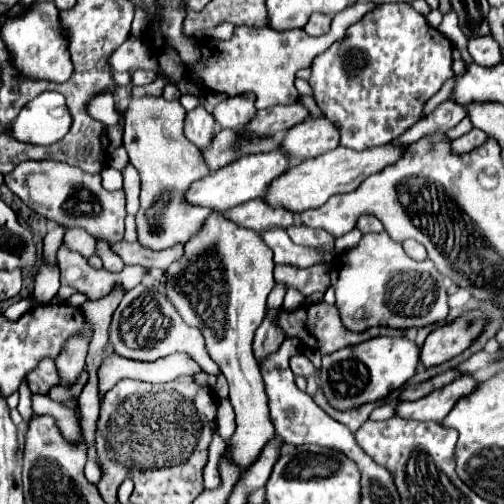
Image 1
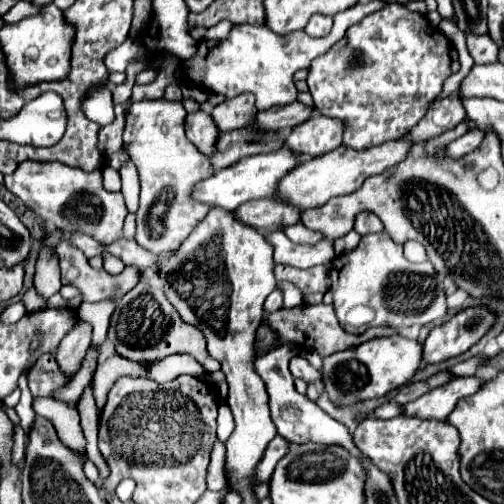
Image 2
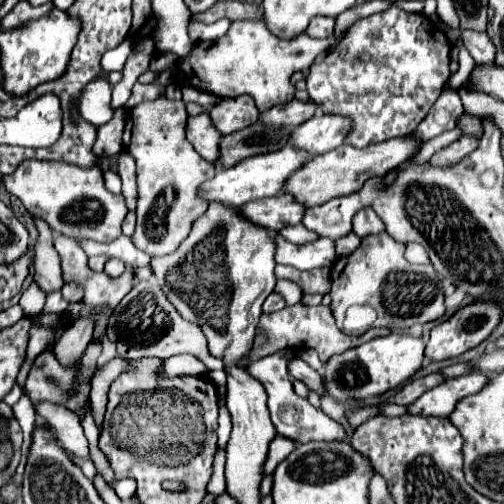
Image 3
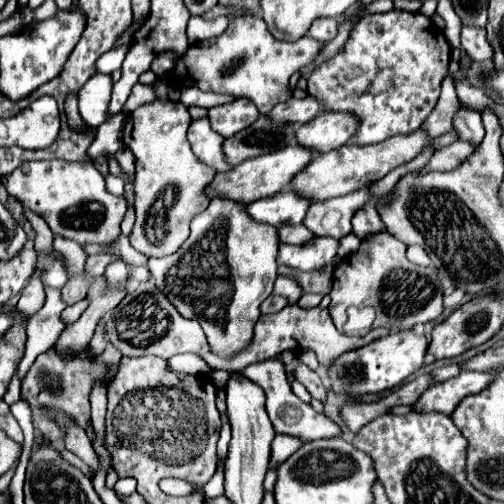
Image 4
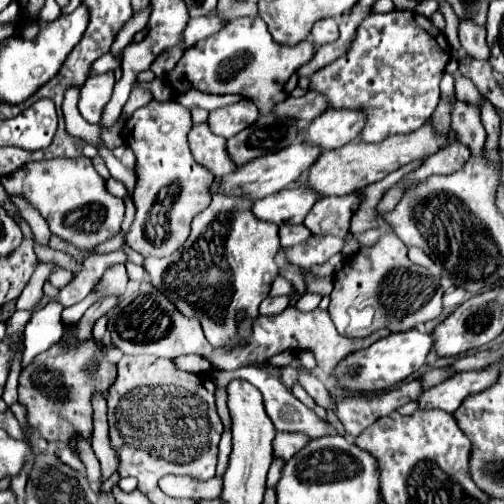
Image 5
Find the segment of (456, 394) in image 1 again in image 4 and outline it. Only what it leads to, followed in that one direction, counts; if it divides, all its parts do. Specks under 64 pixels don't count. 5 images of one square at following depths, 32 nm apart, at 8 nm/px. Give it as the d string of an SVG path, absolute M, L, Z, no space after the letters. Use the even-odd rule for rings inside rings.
M460 372L442 384L430 386L416 402L418 412L452 414L456 406L470 394L478 394L494 380L494 372Z

